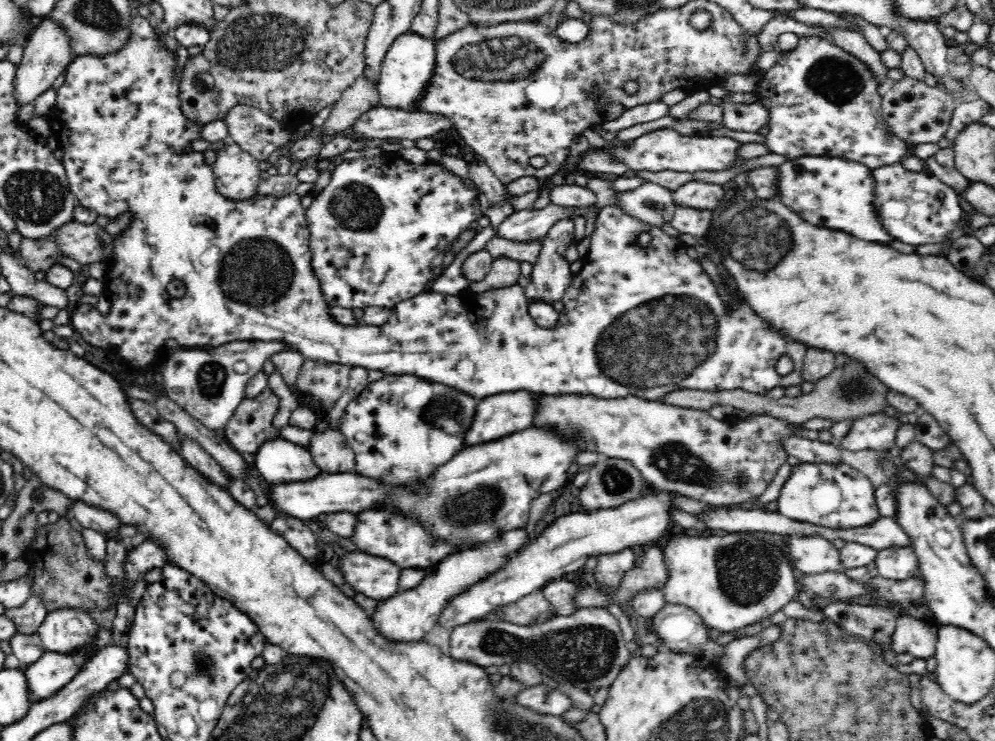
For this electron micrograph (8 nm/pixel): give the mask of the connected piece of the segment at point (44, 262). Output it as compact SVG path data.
M22 237L18 249L18 260L22 265L26 265L32 273L45 271L50 266L58 264L60 249L54 239L44 241L40 239Z

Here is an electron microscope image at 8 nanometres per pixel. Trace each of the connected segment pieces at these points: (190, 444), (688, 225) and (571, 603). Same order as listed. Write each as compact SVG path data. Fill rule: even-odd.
M179 432L179 440L177 448L179 453L185 458L185 461L195 468L198 472L201 472L208 480L215 482L218 486L224 489L228 489L231 480L227 475L222 473L221 464L211 455L208 454L204 448L196 443L196 440L192 440L184 433Z
M676 207L670 224L682 234L682 238L686 241L696 242L708 234L712 218L711 210Z
M565 577L545 583L540 591L552 603L558 616L570 616L578 610L575 598L579 589L574 577Z

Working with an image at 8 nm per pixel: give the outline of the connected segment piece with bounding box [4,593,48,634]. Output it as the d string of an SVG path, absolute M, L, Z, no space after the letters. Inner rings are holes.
M41 594L32 596L20 608L8 608L4 611L6 621L16 624L18 634L33 634L44 622L48 611Z

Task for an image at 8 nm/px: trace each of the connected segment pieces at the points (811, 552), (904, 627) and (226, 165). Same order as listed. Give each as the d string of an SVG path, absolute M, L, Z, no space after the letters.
M822 537L784 538L788 543L788 558L796 570L805 575L817 575L823 572L843 572L839 551L832 543Z
M904 614L897 618L897 625L892 636L891 650L900 654L907 652L916 659L924 659L935 656L937 637L932 628L922 619L915 619Z
M230 142L220 149L211 166L218 195L238 202L256 196L261 181L258 163L238 143Z

